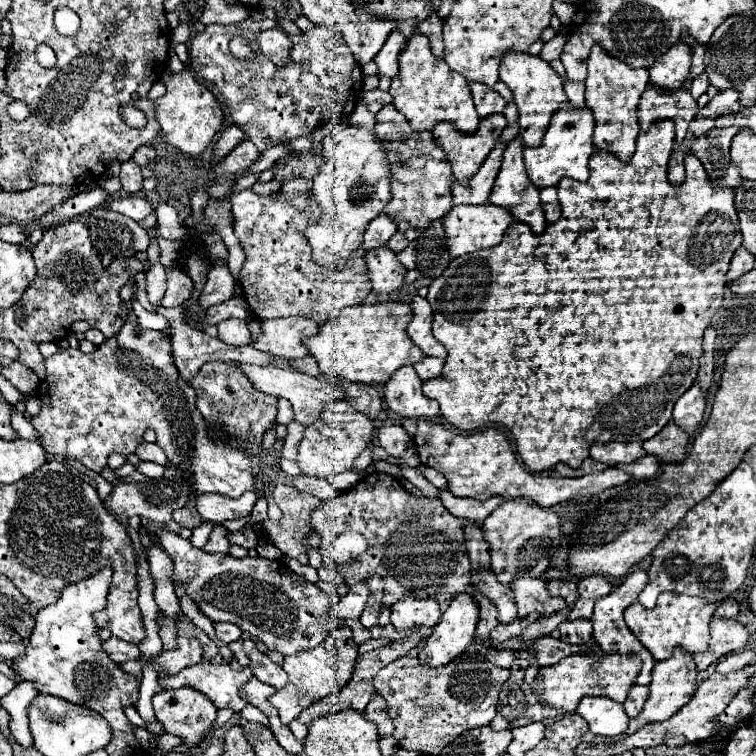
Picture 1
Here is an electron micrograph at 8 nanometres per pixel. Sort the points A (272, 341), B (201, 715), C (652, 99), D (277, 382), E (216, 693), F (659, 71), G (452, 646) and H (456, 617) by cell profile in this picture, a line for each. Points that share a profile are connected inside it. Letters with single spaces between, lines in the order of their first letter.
A
B
C
D
E
F
G H

